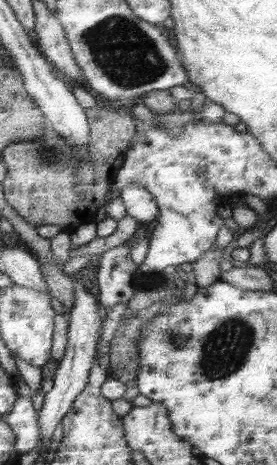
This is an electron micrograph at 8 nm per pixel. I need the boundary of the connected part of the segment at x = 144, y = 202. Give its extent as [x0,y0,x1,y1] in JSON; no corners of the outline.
[120,183,160,228]

